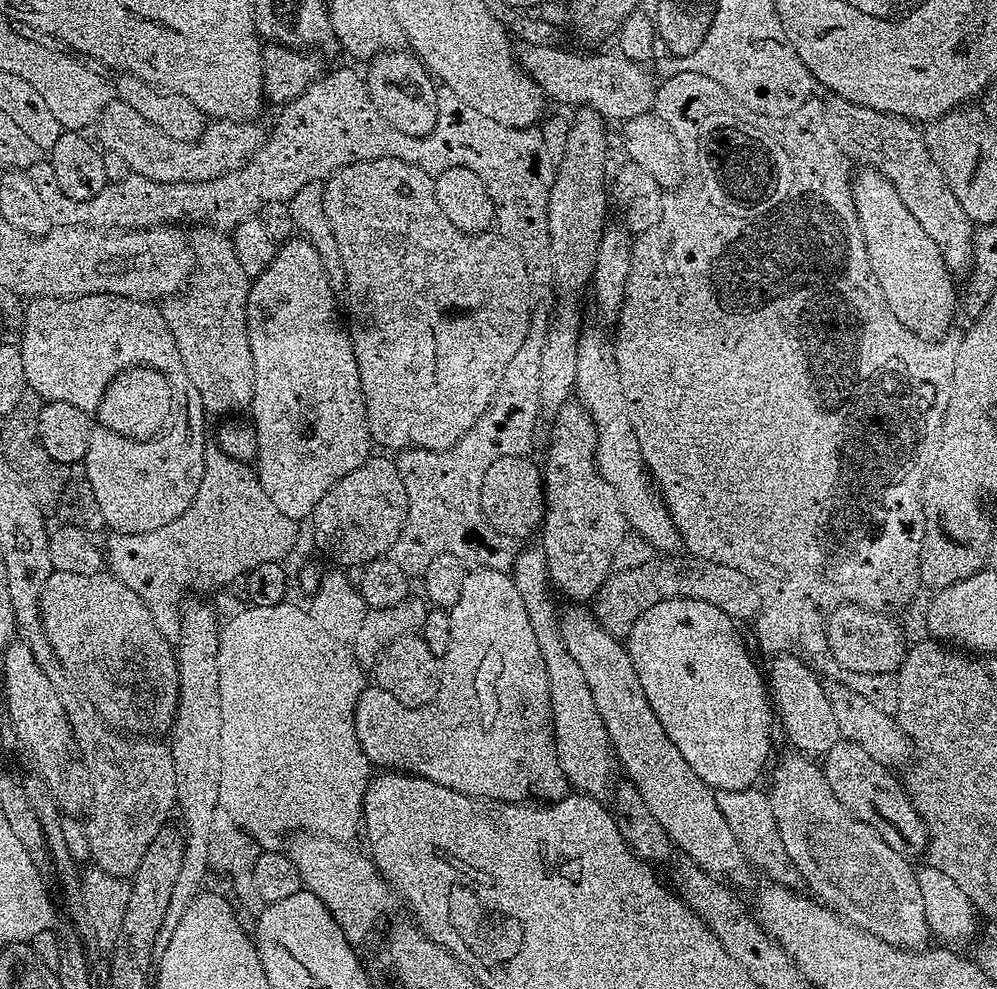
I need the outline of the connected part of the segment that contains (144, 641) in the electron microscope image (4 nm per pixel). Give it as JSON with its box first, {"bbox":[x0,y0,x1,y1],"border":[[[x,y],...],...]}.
{"bbox":[40,570,180,738],"border":[[[54,570],[42,590],[40,621],[50,646],[54,648],[54,654],[58,654],[58,662],[62,662],[62,666],[69,678],[72,679],[72,683],[82,693],[85,701],[92,705],[92,709],[104,719],[104,723],[108,727],[116,729],[121,734],[131,734],[136,738],[160,738],[171,729],[172,724],[176,720],[176,707],[180,697],[180,675],[178,674],[176,649],[173,641],[164,637],[158,630],[158,626],[154,626],[154,618],[150,618],[150,610],[146,610],[142,598],[138,598],[138,594],[134,594],[134,590],[130,590],[130,586],[126,586],[116,579],[115,576],[104,570],[94,574],[66,574],[65,572]]]}

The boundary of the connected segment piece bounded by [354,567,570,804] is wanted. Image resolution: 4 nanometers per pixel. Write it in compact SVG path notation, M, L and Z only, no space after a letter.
M473 567L465 575L462 582L462 594L458 594L458 602L454 602L454 606L448 612L448 617L450 618L450 648L442 657L440 682L436 685L436 696L430 703L423 704L421 708L407 708L405 704L398 702L398 698L394 698L394 694L390 694L379 686L365 687L363 694L358 698L354 710L354 730L356 741L362 746L369 764L380 770L415 774L438 786L446 786L458 794L466 794L479 800L501 800L503 804L551 802L569 795L570 785L562 774L562 766L558 762L556 753L556 735L552 733L550 678L546 678L546 662L542 659L542 650L538 650L534 626L530 626L526 605L522 603L522 594L518 594L518 586L514 586L511 575L498 570Z

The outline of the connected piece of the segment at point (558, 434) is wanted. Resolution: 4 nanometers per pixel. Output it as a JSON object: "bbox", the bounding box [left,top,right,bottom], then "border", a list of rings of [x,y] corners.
{"bbox":[542,402,626,602],"border":[[[579,402],[563,404],[551,424],[552,445],[548,448],[548,468],[546,464],[546,511],[542,525],[542,533],[544,532],[542,547],[555,591],[569,596],[572,599],[569,601],[588,602],[608,581],[613,571],[615,550],[626,535],[624,511],[614,486],[610,486],[610,482],[606,482],[606,478],[602,478],[596,470],[596,427],[594,418],[587,408]]]}

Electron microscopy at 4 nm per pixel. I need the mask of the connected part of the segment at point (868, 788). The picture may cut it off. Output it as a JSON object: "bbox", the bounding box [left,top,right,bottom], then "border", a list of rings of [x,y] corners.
{"bbox":[822,739,928,858],"border":[[[839,739],[828,752],[823,753],[822,767],[824,777],[838,802],[842,802],[844,809],[854,818],[866,822],[890,850],[902,854],[905,858],[912,856],[923,857],[928,847],[928,831],[912,805],[908,791],[904,789],[899,779],[895,780],[893,773],[883,768],[862,746],[854,746],[854,742]]]}

